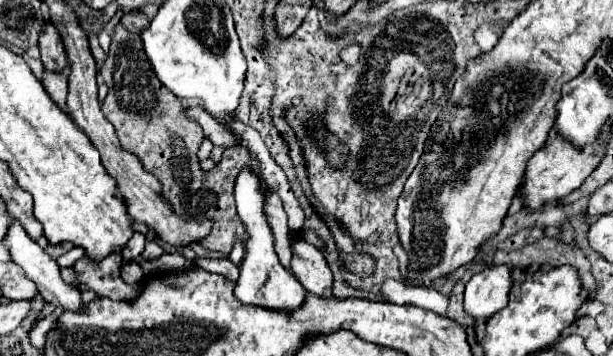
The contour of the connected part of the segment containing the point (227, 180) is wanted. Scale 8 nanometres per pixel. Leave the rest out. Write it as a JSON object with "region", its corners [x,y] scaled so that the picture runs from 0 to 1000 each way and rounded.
{"region":[[[197,67],[184,96],[175,169],[162,208],[178,242],[175,275],[165,292],[165,315],[188,354],[197,410],[207,427],[217,427],[233,455],[240,483],[256,494],[256,506],[266,517],[269,562],[276,562],[289,607],[315,624],[347,618],[347,640],[341,663],[328,674],[328,691],[374,713],[383,663],[403,674],[400,640],[383,596],[380,522],[396,466],[406,461],[413,478],[423,478],[419,444],[413,444],[400,410],[377,410],[367,421],[364,449],[344,483],[331,483],[321,444],[321,421],[334,393],[331,365],[302,326],[295,281],[256,225],[243,174],[237,169],[230,107],[214,101]]]}

